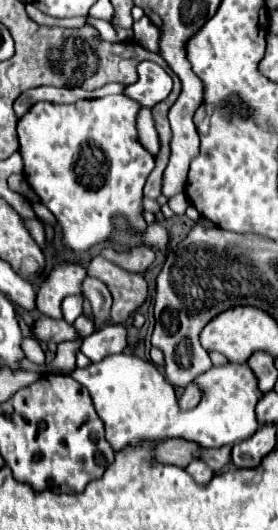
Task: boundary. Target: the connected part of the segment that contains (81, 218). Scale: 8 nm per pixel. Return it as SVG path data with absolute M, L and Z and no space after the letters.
M118 94L74 104L38 102L18 122L24 178L40 202L58 218L64 244L76 254L98 242L108 242L116 232L112 222L116 216L122 216L134 234L148 226L140 216L140 200L154 158L136 138L134 118L138 110L136 102Z

